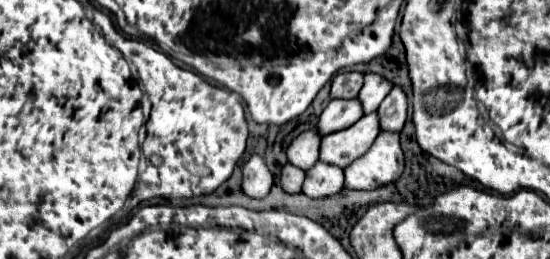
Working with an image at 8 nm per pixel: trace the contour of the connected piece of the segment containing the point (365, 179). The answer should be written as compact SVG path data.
M380 132L370 150L344 168L348 190L374 190L396 182L404 170L400 132Z

